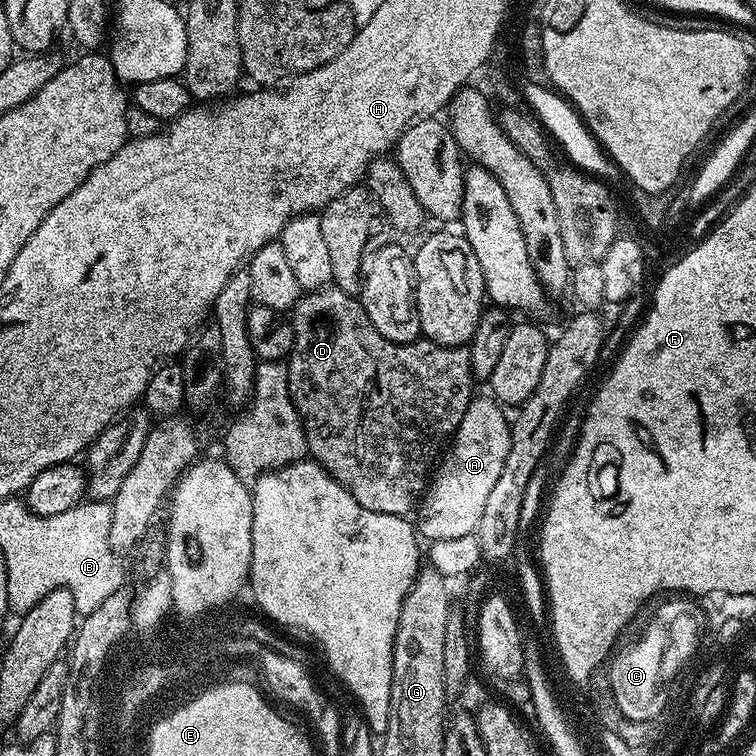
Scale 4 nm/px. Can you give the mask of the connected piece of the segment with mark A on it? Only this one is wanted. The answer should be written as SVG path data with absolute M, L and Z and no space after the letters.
M473 398L468 403L466 414L451 437L448 457L446 452L439 461L418 505L414 527L425 541L460 538L463 535L471 537L478 526L478 518L482 518L490 489L498 483L502 466L506 466L512 437L510 420L504 417L505 409L495 399L487 399Z

